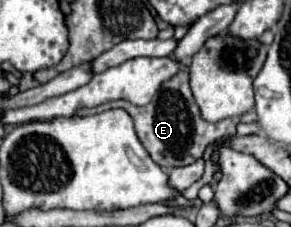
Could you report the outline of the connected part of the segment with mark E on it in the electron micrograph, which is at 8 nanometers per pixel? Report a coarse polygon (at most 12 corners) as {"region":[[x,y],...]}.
{"region":[[188,69],[132,115],[162,169],[192,165],[208,143],[236,137],[232,119],[208,123]]}

